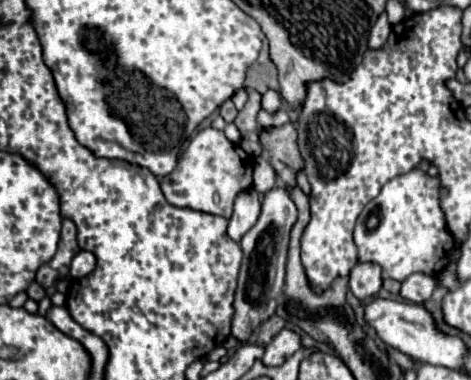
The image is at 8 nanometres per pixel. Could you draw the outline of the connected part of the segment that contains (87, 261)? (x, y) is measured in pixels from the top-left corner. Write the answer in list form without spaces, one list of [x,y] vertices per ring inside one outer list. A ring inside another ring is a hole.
[[[80,252],[76,254],[76,258],[72,260],[72,266],[70,266],[70,276],[72,278],[84,278],[88,276],[96,266],[96,258],[94,254],[90,252]]]

